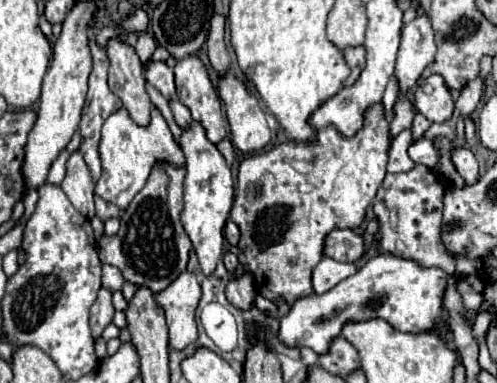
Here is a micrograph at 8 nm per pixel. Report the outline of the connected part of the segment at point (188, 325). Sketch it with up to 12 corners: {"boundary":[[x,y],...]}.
{"boundary":[[181,273],[155,295],[169,325],[169,347],[197,341],[201,285]]}

